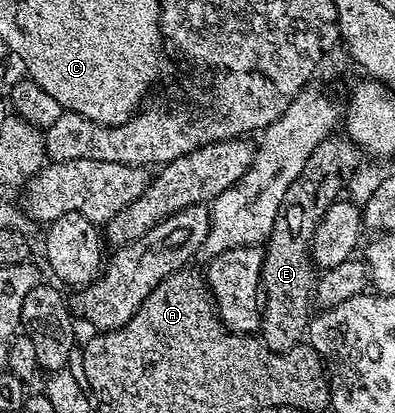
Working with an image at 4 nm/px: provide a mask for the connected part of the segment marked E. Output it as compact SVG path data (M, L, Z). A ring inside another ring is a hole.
M344 135L328 136L307 158L303 174L295 178L291 190L281 207L275 226L271 230L261 258L261 331L259 338L273 352L286 352L299 346L306 339L309 331L311 311L315 304L315 289L319 279L315 271L311 249L313 235L327 210L342 195L349 175L363 159L356 144Z

